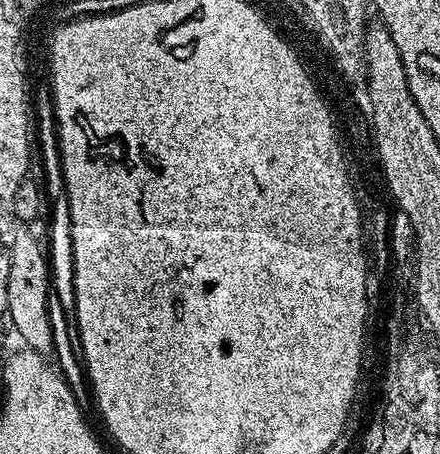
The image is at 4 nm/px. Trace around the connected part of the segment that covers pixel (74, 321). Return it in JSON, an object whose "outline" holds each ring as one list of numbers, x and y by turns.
{"outline":[[59,194,57,200,49,201,49,259,51,262,51,286,55,310,55,337,57,354,61,358,61,375,67,383,66,391,70,399,80,406,87,406,93,400,91,373,87,366,87,355,83,339,79,333,79,295,77,294,77,274,75,273,75,235,71,221,71,196]]}

